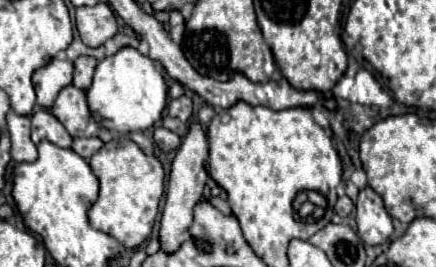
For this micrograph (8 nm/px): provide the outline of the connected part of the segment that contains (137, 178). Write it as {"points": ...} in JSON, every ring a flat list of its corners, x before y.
{"points":[[113,139,91,157,89,165,99,179,97,201,87,211,91,227,115,237,123,247,139,247,151,235,155,217,159,213,159,199,163,195,165,179,159,159,145,155,133,141]]}

